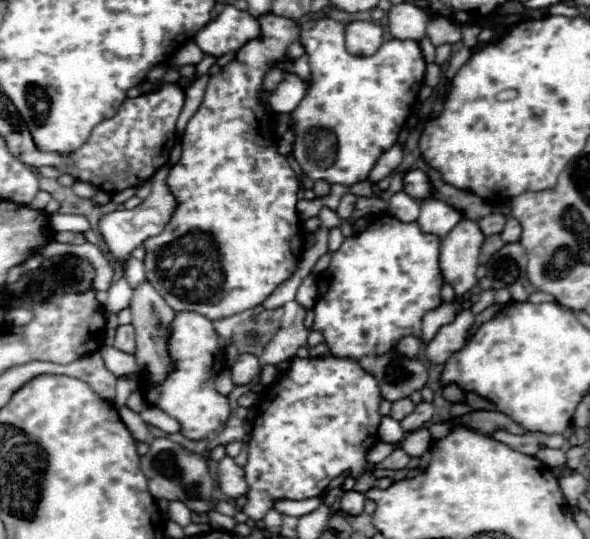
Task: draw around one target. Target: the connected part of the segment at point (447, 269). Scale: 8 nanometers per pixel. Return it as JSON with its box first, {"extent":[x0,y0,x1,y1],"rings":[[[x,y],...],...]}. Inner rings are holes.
{"extent":[440,217,486,297],"rings":[[[464,217],[450,231],[450,235],[446,235],[446,239],[442,239],[440,269],[444,281],[454,287],[458,297],[462,297],[478,283],[476,267],[478,267],[478,255],[484,239],[486,237],[482,235],[478,221],[468,217]]]}

